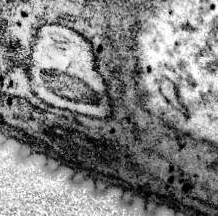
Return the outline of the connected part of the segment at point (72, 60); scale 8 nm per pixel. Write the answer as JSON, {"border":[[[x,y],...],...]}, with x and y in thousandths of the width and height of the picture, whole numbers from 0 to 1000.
{"border":[[[197,116],[161,153],[133,347],[170,449],[243,495],[454,551],[509,542],[518,523],[509,458],[491,440],[491,384],[445,329],[417,199],[298,116]]]}

